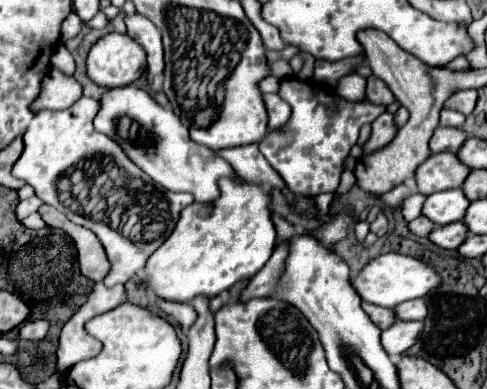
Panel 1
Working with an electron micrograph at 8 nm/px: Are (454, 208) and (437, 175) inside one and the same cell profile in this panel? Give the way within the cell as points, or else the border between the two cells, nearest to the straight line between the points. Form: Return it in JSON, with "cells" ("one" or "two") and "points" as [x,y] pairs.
{"cells":"two","points":[[426,197],[430,196],[431,194],[434,194],[435,192],[450,191],[453,188],[461,188]]}

